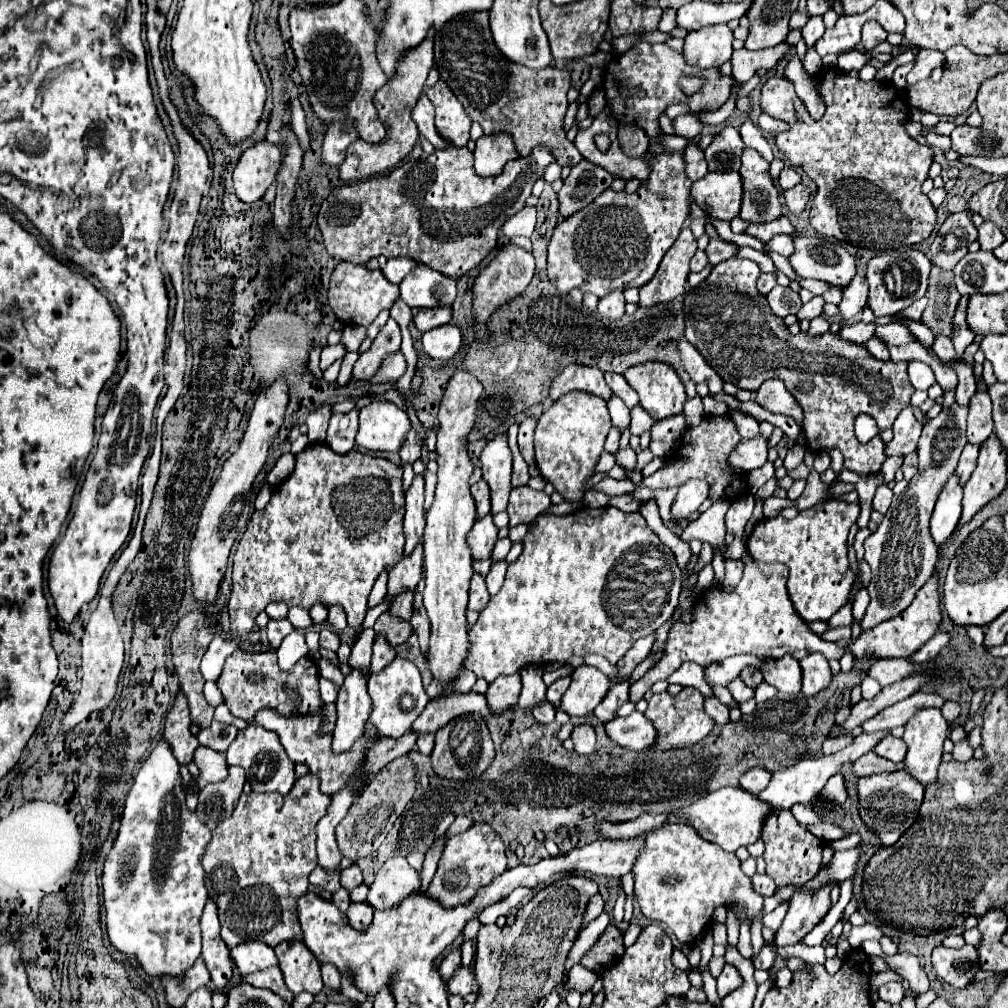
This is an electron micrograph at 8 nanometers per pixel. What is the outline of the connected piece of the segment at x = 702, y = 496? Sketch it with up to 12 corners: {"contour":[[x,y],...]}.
{"contour":[[704,480],[680,486],[672,518],[684,520],[708,498]]}

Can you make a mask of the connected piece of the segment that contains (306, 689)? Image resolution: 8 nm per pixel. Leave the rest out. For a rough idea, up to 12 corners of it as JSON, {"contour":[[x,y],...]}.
{"contour":[[276,652],[226,658],[216,680],[236,718],[322,708],[318,668],[304,656],[288,672]]}

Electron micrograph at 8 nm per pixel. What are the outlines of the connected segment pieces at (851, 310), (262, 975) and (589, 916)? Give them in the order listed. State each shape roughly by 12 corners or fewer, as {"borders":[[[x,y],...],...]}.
{"borders":[[[864,276],[844,288],[838,304],[844,320],[864,308],[868,284]],[[268,968],[242,978],[244,982],[268,988],[288,1004],[294,994],[284,984],[280,968]],[[592,896],[584,914],[584,926],[604,910],[604,898]]]}

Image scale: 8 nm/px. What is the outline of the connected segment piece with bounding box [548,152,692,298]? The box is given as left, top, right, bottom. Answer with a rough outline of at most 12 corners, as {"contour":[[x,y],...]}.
{"contour":[[680,152],[648,184],[556,224],[548,278],[604,298],[652,280],[692,182]]}

